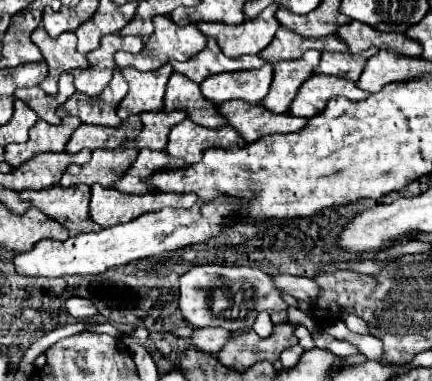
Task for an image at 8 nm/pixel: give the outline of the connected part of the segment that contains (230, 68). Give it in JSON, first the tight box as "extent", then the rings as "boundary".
{"extent":[169,38,265,84],"boundary":[[[209,38],[205,50],[195,54],[193,58],[185,62],[169,62],[175,72],[185,74],[193,82],[201,84],[205,78],[221,72],[235,72],[235,70],[251,70],[251,68],[261,68],[265,60],[259,56],[241,56],[241,58],[229,58],[221,52],[219,44]]]}

